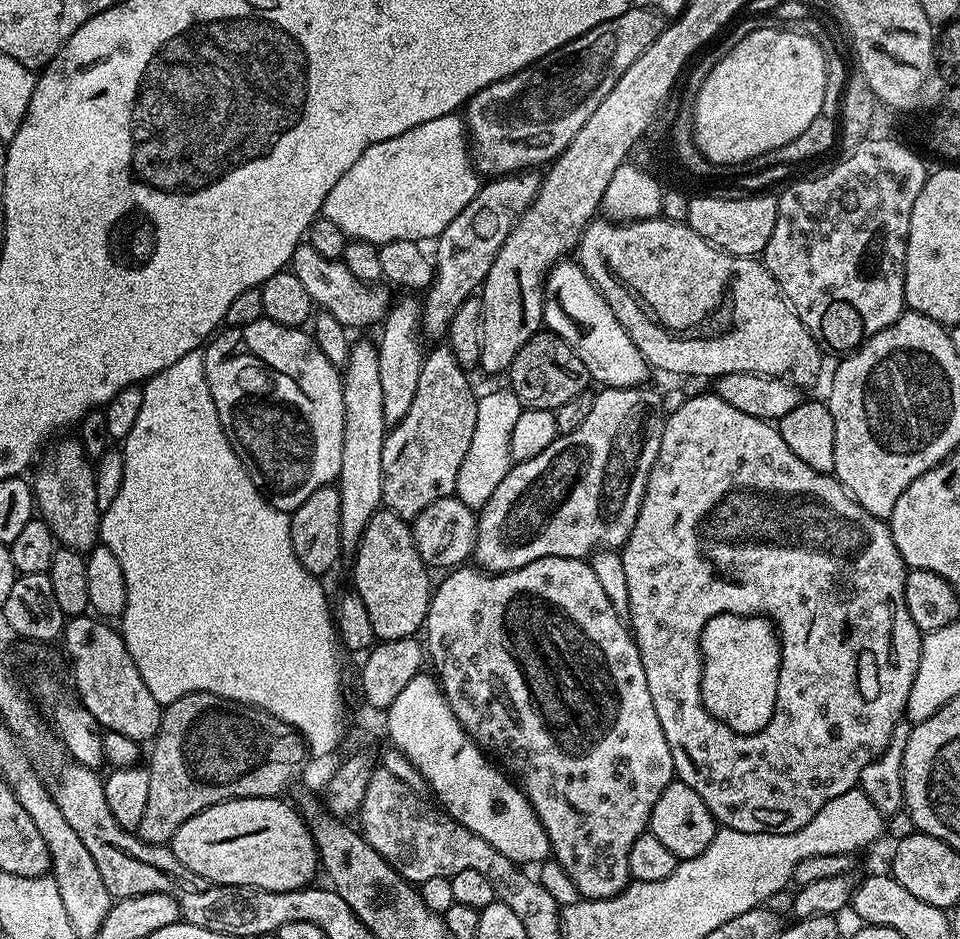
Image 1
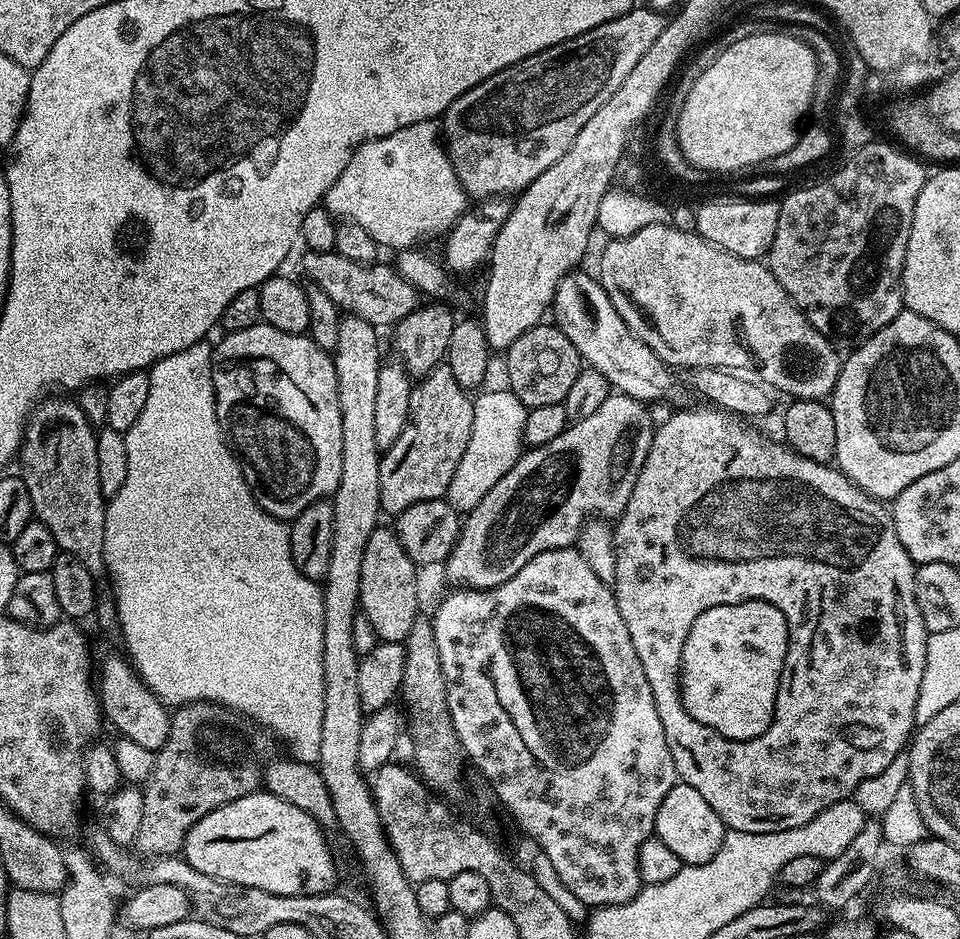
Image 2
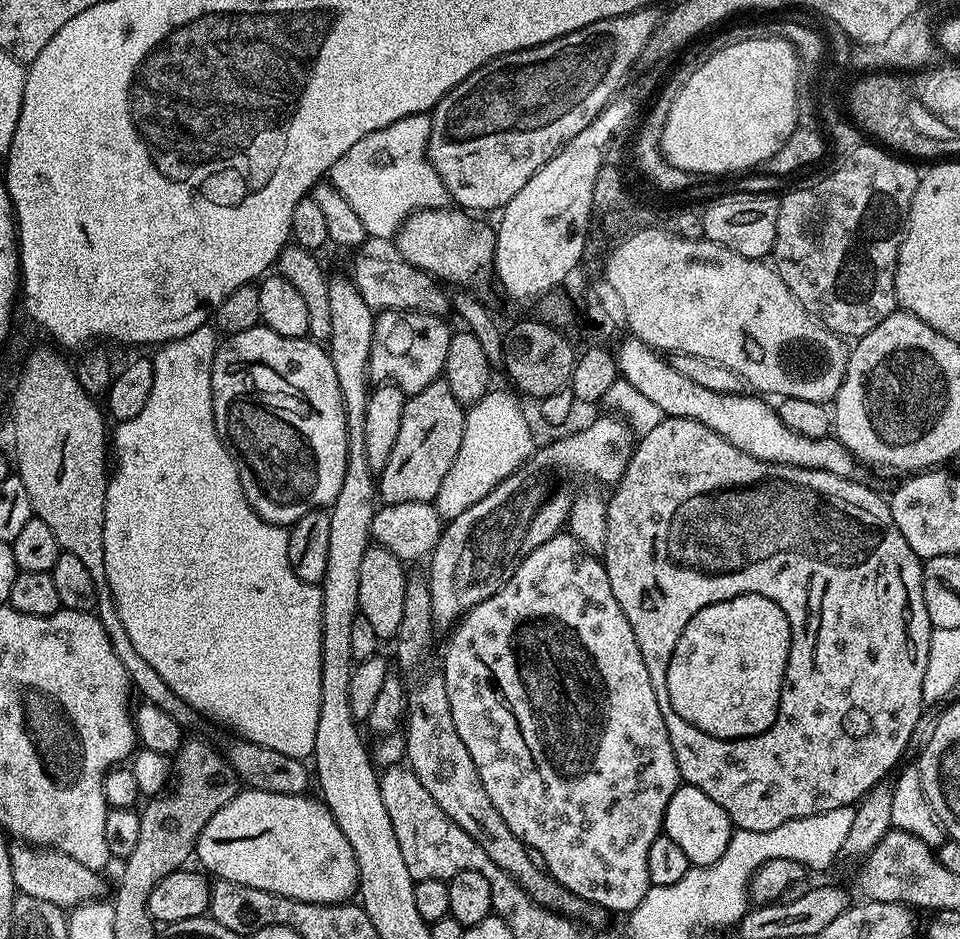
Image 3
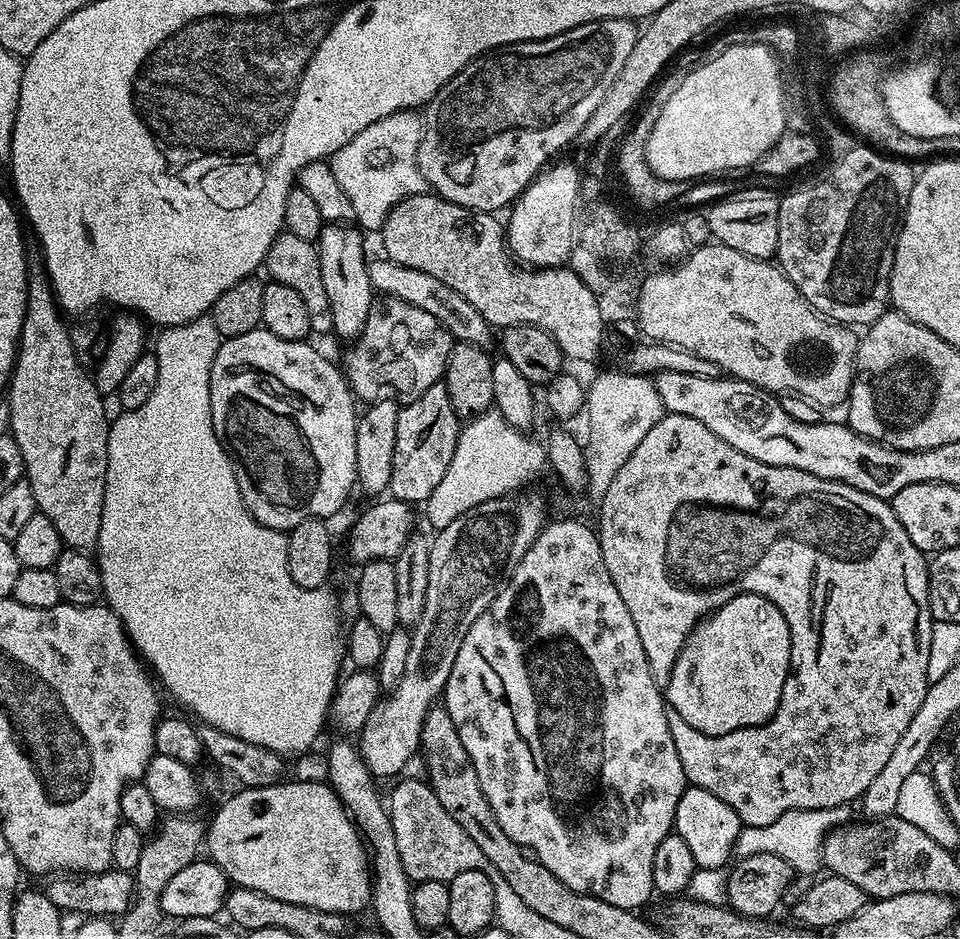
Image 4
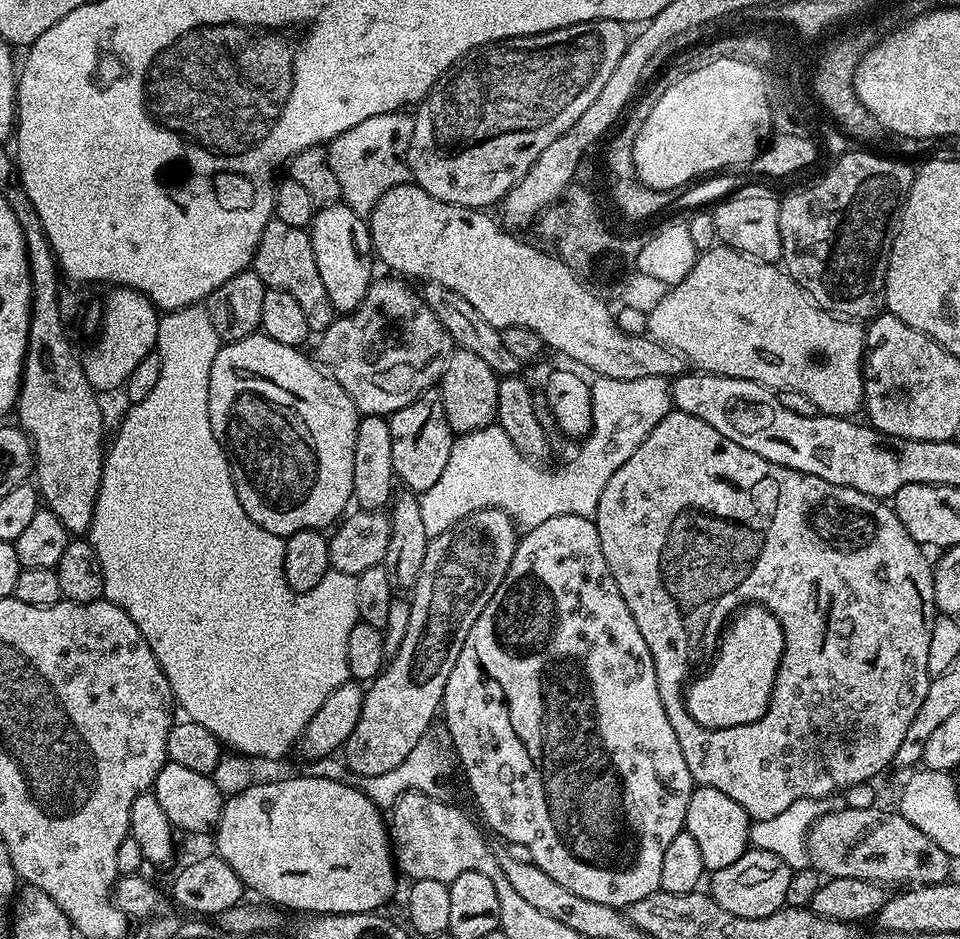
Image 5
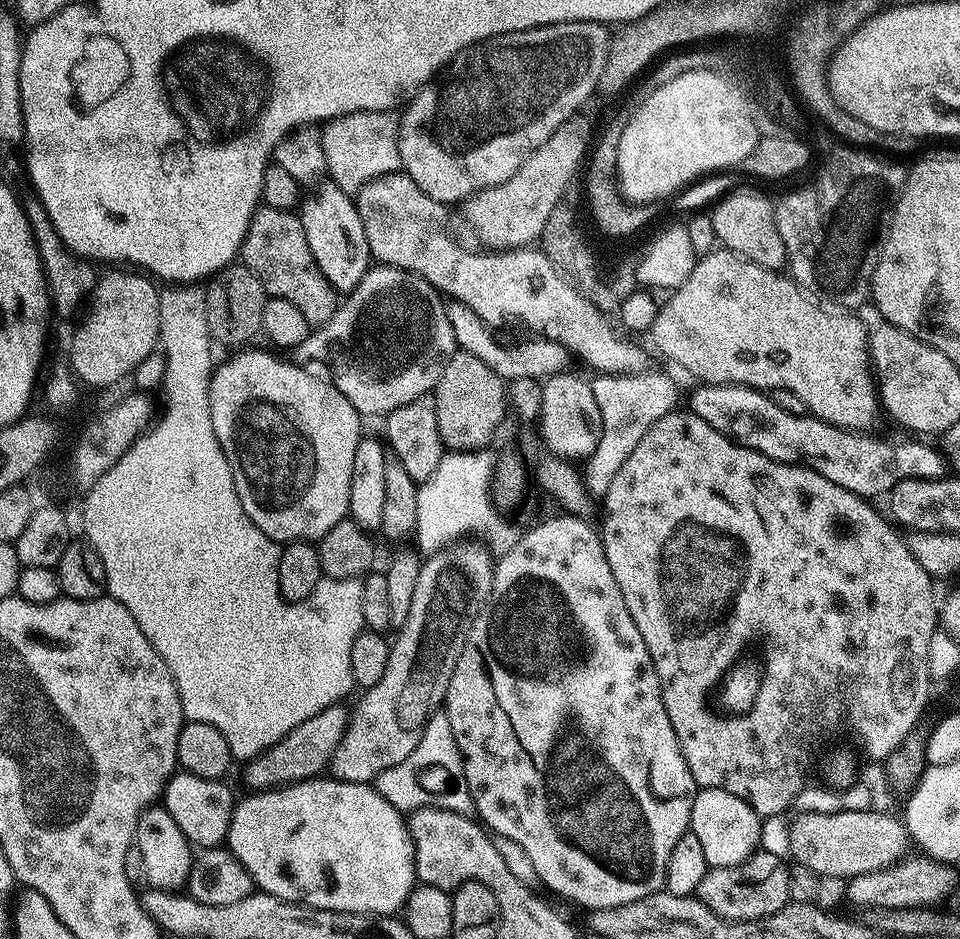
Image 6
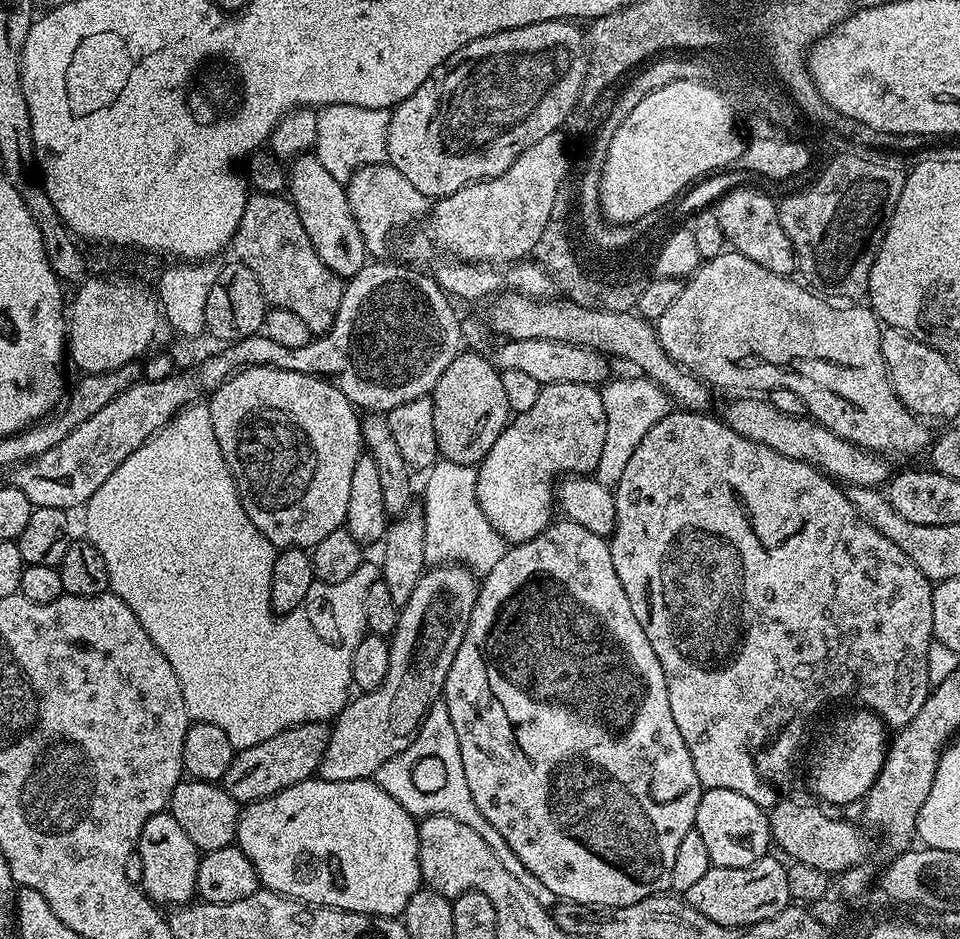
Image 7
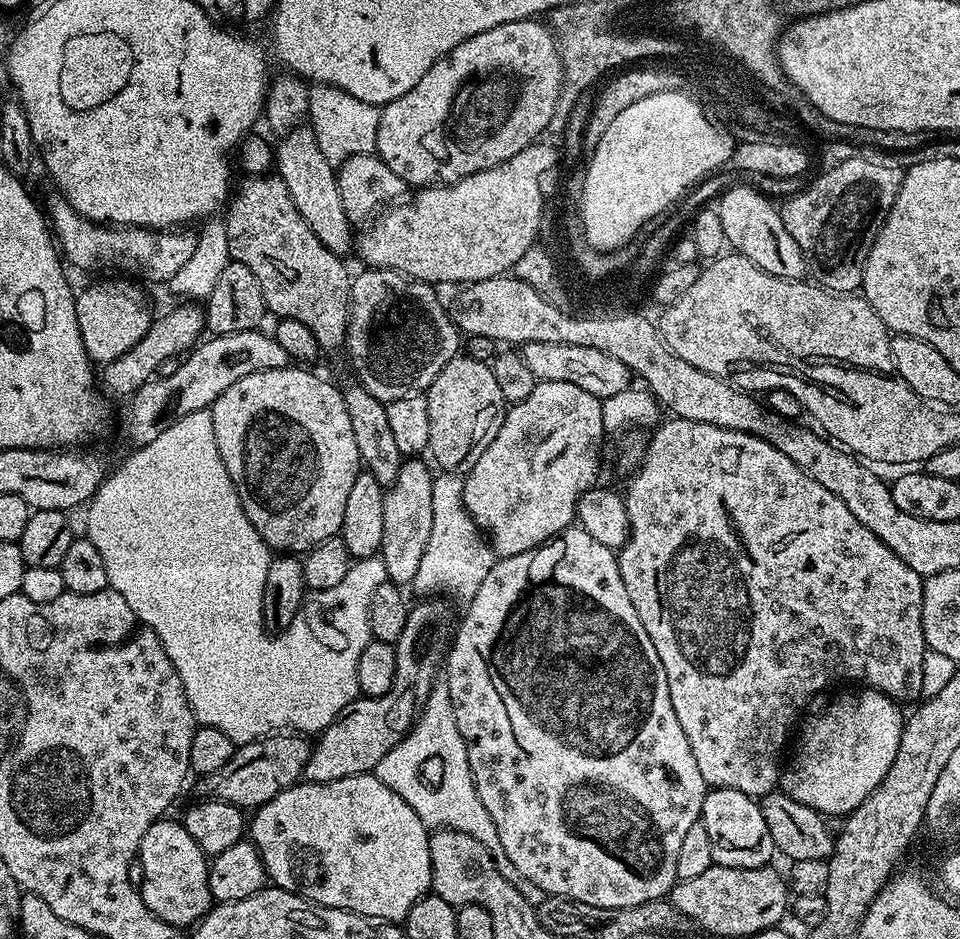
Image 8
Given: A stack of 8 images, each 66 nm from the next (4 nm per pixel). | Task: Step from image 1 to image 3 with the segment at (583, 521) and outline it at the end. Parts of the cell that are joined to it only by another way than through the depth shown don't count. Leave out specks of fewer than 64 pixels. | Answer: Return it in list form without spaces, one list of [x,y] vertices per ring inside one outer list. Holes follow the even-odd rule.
[[[604,414],[593,424],[548,444],[545,448],[537,447],[532,455],[514,474],[510,474],[501,484],[494,486],[482,502],[474,502],[470,510],[458,514],[458,518],[447,521],[444,533],[430,557],[432,569],[426,572],[430,598],[434,606],[434,618],[437,622],[452,620],[456,622],[474,606],[486,602],[514,574],[520,562],[527,558],[542,542],[550,542],[567,525],[568,515],[572,509],[573,500],[577,499],[576,483],[583,476],[589,476],[600,484],[615,486],[626,474],[626,468],[632,458],[634,447],[634,432],[627,419],[616,414]]]

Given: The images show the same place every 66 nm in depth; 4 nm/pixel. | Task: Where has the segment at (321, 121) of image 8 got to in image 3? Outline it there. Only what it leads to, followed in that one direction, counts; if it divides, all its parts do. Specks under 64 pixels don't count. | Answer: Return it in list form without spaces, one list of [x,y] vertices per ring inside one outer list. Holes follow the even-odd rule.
[[[428,114],[398,118],[390,126],[366,134],[362,142],[354,142],[334,162],[330,183],[350,202],[373,241],[391,241],[412,213],[423,212],[425,208],[443,208],[449,203],[448,190],[428,157],[431,125],[432,117]]]

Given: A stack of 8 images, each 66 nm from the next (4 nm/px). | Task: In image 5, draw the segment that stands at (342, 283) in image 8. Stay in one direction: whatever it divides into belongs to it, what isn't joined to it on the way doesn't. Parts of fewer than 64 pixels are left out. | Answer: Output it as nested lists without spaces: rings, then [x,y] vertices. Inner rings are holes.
[[[275,218],[269,220],[262,230],[262,238],[256,247],[251,267],[265,289],[286,290],[286,294],[297,300],[298,306],[302,306],[302,314],[306,314],[309,329],[323,330],[332,325],[332,303],[326,294],[326,286],[322,286],[322,278],[318,275],[318,262],[314,262],[312,237],[305,229],[286,226],[286,222]]]

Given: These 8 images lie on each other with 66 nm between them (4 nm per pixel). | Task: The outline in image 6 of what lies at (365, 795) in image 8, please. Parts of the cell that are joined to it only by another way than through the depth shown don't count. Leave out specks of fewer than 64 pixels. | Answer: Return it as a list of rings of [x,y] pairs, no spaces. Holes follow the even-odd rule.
[[[324,779],[256,790],[245,800],[237,799],[228,827],[228,851],[242,862],[259,891],[279,900],[331,912],[366,912],[373,916],[399,913],[418,883],[405,813],[391,805],[372,784]]]

